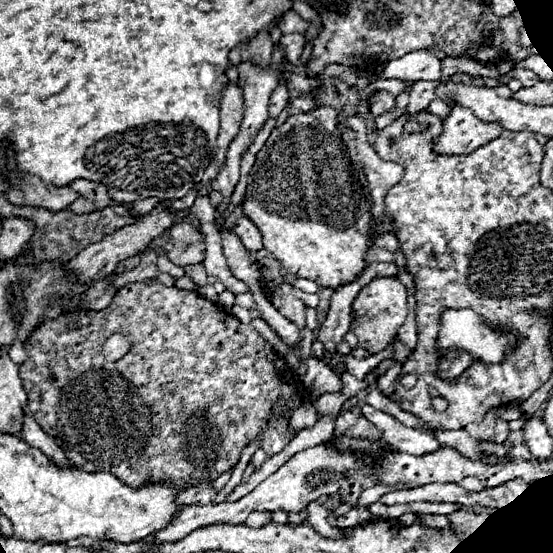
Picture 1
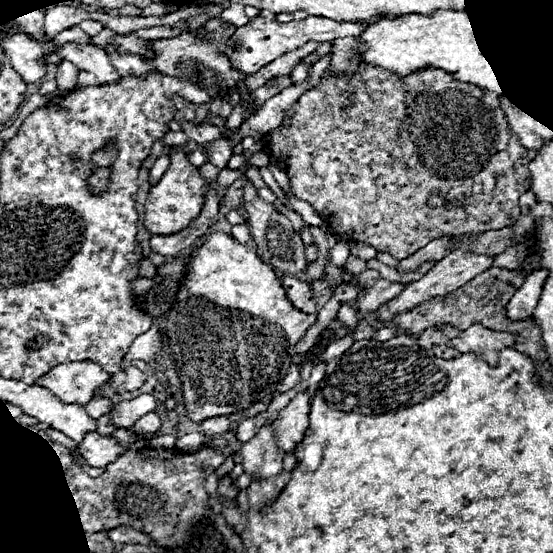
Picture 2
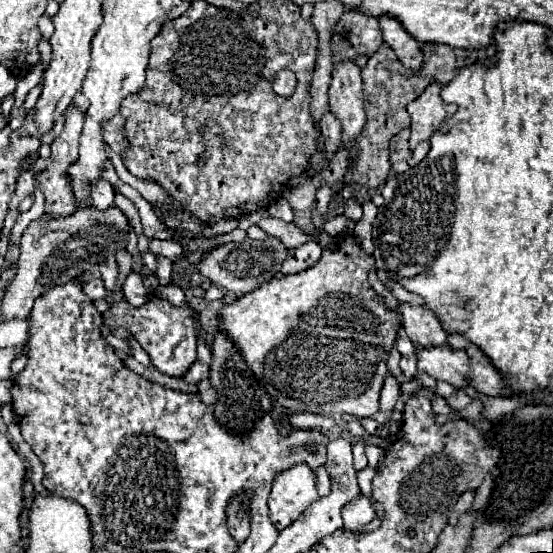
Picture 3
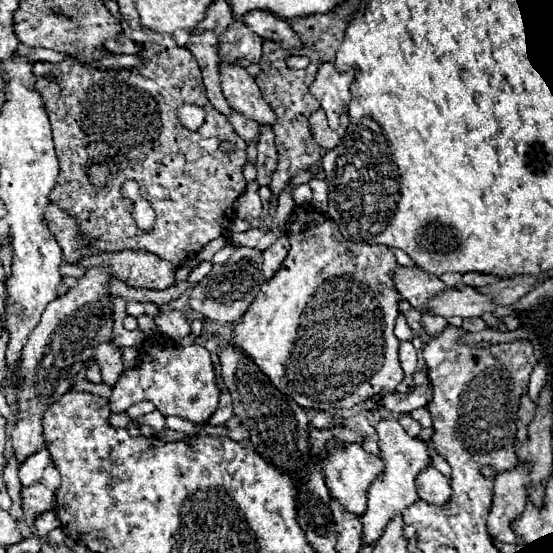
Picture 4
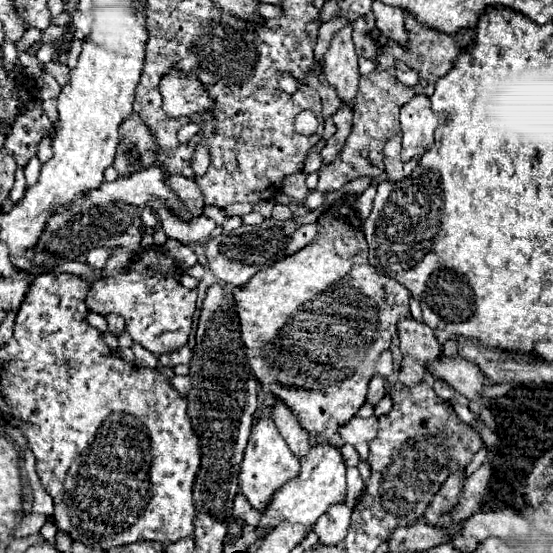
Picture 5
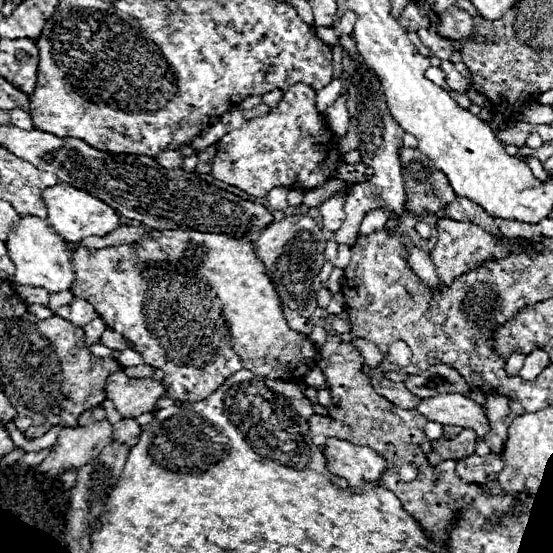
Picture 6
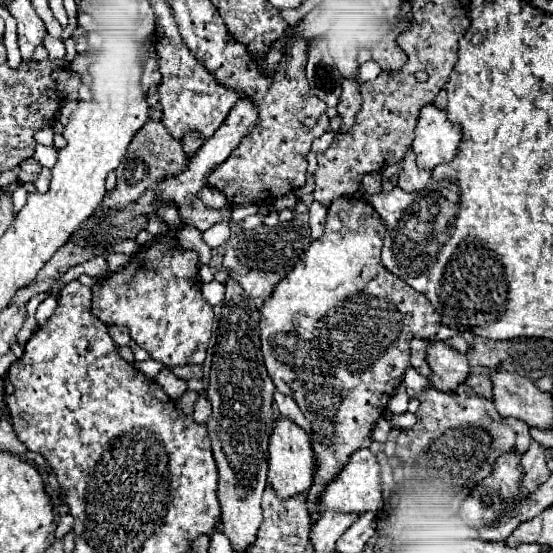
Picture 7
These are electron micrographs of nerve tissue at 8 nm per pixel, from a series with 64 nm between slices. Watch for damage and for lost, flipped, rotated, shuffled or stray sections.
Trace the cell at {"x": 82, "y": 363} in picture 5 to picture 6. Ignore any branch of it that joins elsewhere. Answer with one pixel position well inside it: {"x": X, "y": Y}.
{"x": 122, "y": 78}

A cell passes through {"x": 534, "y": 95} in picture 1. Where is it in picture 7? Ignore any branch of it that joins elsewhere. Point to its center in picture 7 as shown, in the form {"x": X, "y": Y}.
{"x": 333, "y": 525}

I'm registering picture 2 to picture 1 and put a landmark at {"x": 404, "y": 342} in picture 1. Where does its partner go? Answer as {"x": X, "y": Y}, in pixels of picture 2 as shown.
{"x": 149, "y": 168}

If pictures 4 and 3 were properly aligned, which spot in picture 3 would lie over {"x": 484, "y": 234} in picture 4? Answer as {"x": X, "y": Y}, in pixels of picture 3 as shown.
{"x": 510, "y": 312}

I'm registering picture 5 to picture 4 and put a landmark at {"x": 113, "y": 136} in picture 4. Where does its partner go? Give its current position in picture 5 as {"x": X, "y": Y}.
{"x": 204, "y": 68}

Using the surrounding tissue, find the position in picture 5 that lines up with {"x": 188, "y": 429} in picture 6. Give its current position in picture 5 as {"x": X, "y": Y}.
{"x": 439, "y": 293}

